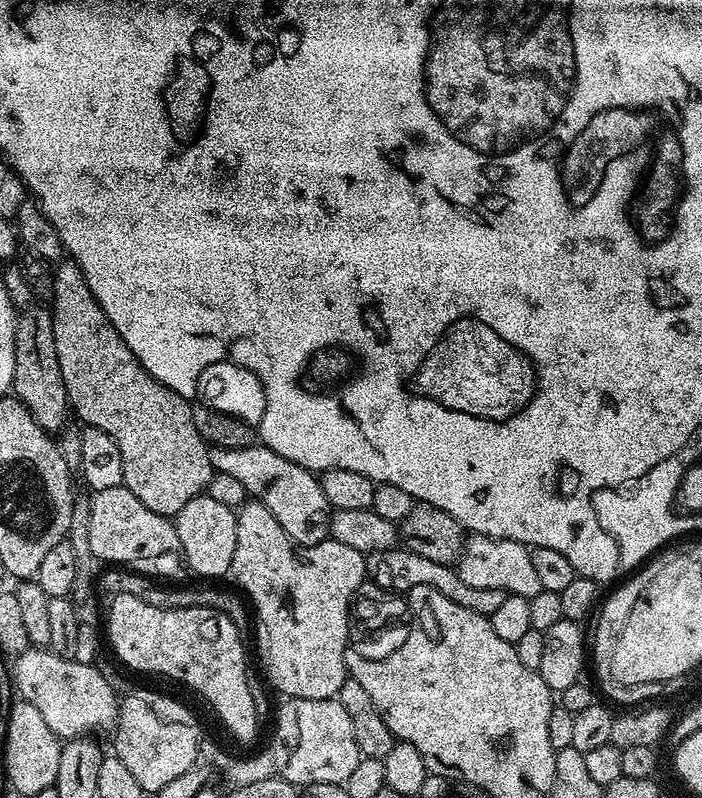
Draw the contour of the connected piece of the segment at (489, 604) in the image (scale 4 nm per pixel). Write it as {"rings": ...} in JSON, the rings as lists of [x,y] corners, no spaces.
{"rings":[[[397,546],[385,552],[367,553],[366,576],[371,583],[382,586],[382,590],[401,594],[414,590],[414,586],[430,586],[438,590],[438,594],[448,592],[446,598],[450,598],[450,602],[458,602],[458,606],[466,606],[470,610],[485,614],[498,610],[498,605],[506,595],[504,590],[466,586],[466,582],[460,580],[457,569],[453,565],[433,562],[431,558],[422,558],[422,554],[414,554],[407,546]]]}

